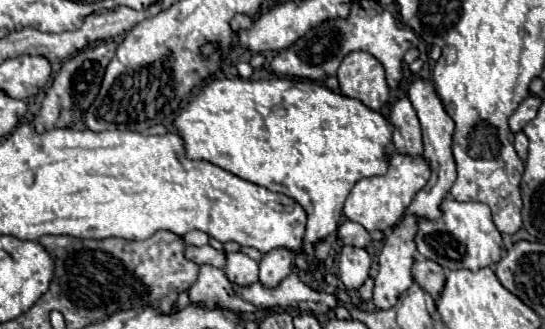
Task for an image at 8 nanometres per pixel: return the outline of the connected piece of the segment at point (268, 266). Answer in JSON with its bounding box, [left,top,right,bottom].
[259,249,293,287]

